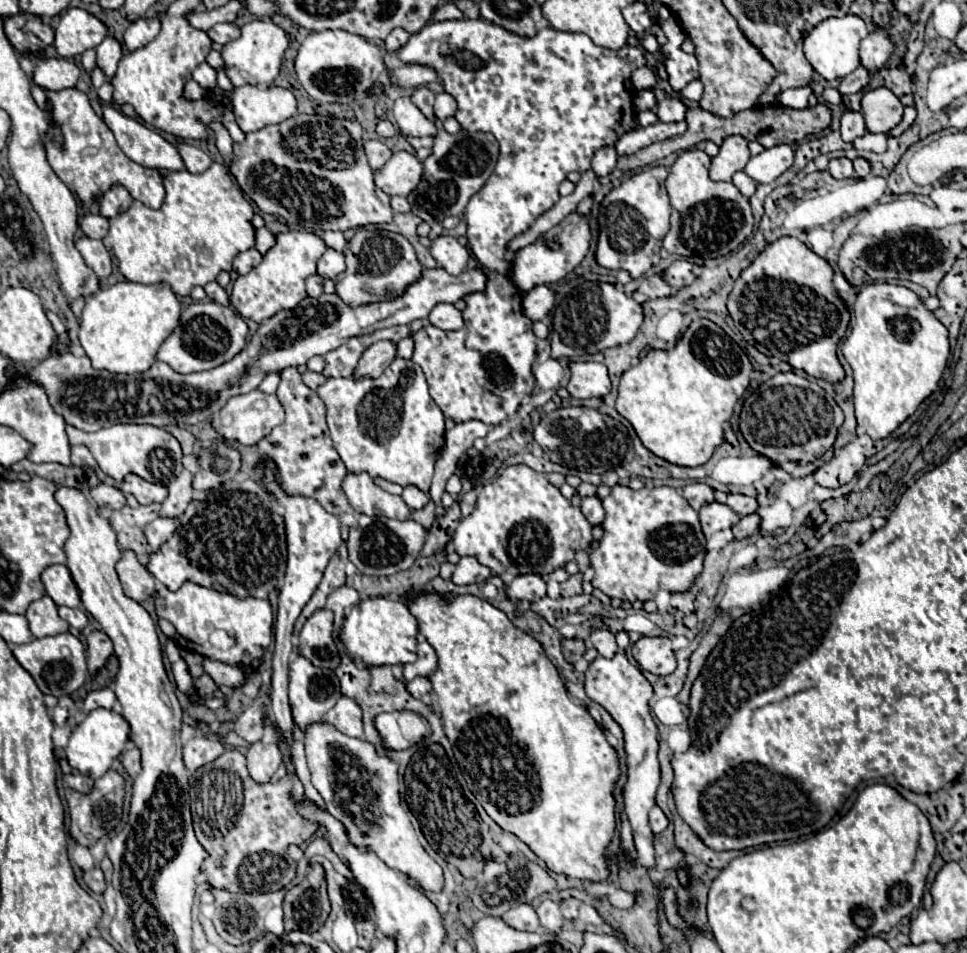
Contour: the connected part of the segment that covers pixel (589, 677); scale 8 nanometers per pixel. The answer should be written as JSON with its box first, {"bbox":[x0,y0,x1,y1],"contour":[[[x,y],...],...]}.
{"bbox":[584,653,660,867],"contour":[[[616,653],[612,659],[596,657],[590,663],[584,679],[584,691],[592,701],[602,705],[612,715],[612,719],[620,725],[624,733],[624,751],[626,751],[626,767],[628,767],[628,779],[624,785],[624,807],[632,825],[638,863],[642,867],[654,867],[654,847],[652,847],[654,833],[648,825],[648,811],[654,807],[654,797],[660,783],[660,767],[656,757],[660,735],[648,707],[652,699],[652,685],[626,659],[626,655]]]}

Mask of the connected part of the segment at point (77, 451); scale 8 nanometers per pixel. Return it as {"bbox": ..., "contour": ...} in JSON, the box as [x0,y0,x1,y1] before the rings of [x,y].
{"bbox":[72,445,96,467],"contour":[[[84,445],[72,447],[72,463],[74,463],[74,465],[88,465],[88,467],[94,467],[94,465],[96,465],[92,453],[90,453],[88,447],[84,447]]]}

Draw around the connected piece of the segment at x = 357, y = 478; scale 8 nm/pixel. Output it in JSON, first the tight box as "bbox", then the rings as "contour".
{"bbox":[342,473,410,521],"contour":[[[348,473],[342,485],[350,505],[354,511],[378,517],[386,515],[392,519],[406,521],[410,517],[410,507],[402,501],[398,495],[390,495],[388,491],[374,485],[372,477],[368,473]]]}

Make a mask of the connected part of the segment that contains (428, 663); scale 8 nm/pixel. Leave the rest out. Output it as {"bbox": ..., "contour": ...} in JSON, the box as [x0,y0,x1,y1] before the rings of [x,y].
{"bbox":[402,641,438,681],"contour":[[[428,641],[418,643],[418,659],[414,663],[406,663],[402,667],[404,681],[412,681],[414,677],[430,677],[438,669],[438,657],[434,647]]]}

